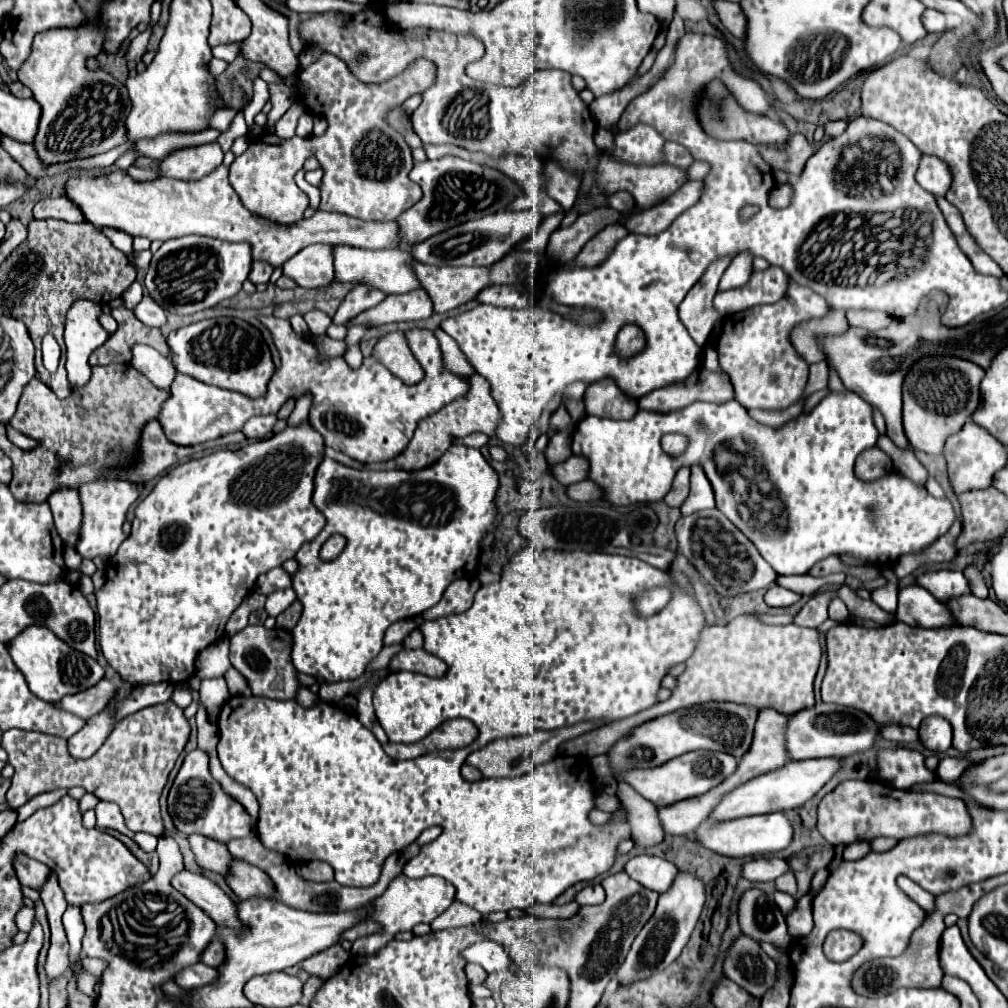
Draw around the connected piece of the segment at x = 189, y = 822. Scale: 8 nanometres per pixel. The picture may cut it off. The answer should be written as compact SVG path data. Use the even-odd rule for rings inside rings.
M192 750L190 754L186 754L184 764L172 784L172 794L168 798L168 812L174 820L174 826L186 836L202 834L206 838L228 844L228 840L256 834L254 820L244 810L244 806L234 798L230 798L212 778L208 770L208 754L202 750Z

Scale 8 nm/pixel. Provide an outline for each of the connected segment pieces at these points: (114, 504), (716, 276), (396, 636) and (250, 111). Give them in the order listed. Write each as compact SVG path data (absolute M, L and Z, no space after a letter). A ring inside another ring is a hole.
M98 480L80 486L80 500L84 508L84 524L80 532L80 540L76 544L76 550L82 554L82 558L110 558L118 552L120 544L126 540L122 532L122 524L126 520L128 506L138 498L140 488L132 482L112 482L112 480Z
M718 260L712 264L712 268L706 270L706 274L692 286L684 300L678 307L678 315L684 322L686 330L694 338L698 346L706 346L706 340L712 334L714 322L720 318L720 314L712 308L712 298L718 290L718 282L728 268L730 260Z
M418 616L418 618L408 618L408 620L400 620L396 624L392 624L384 636L384 644L390 646L390 644L400 644L412 630L420 628L424 624L424 618Z
M258 78L258 80L254 80L254 96L252 96L252 102L244 108L244 112L246 112L246 122L248 122L248 128L254 124L254 116L258 114L258 112L262 112L262 108L264 108L264 104L270 100L270 92L268 92L268 84L262 80L262 78Z

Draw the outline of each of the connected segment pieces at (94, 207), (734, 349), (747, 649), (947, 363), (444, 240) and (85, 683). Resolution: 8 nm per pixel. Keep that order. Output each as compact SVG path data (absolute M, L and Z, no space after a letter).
M218 166L212 174L184 182L176 178L156 178L150 182L134 182L126 172L112 170L98 178L70 178L66 182L68 198L80 206L84 218L98 228L110 226L132 236L144 236L148 240L170 240L178 236L198 234L212 236L226 242L248 242L252 246L254 260L266 260L272 266L282 266L290 256L306 248L308 244L350 244L358 248L402 248L400 226L394 222L364 222L358 218L316 210L308 220L294 224L276 224L248 212L234 188L228 182L228 168Z
M790 280L788 294L780 302L752 306L724 318L716 350L722 370L732 380L736 400L746 410L784 410L802 398L808 382L808 362L794 350L790 334L800 322L822 318L828 312L830 308L822 296Z
M742 614L726 626L706 626L700 632L696 650L684 662L686 670L676 678L676 688L666 702L658 702L632 718L594 728L578 738L572 738L570 742L564 742L560 750L572 756L606 754L620 738L630 734L632 728L680 708L692 708L706 702L734 702L754 706L756 710L774 708L784 714L812 708L814 678L820 658L820 634L814 628L804 628L798 624L770 626L760 622L754 614Z
M922 358L912 366L904 380L904 412L902 422L906 438L914 450L940 456L944 452L946 438L958 432L980 406L980 380L984 370L976 364L960 358Z
M536 210L496 212L496 214L488 214L480 220L470 220L456 228L448 228L448 232L438 232L436 236L430 236L428 240L424 240L424 244L416 244L416 248L410 248L410 252L418 262L424 262L424 264L490 266L490 264L498 262L502 256L506 256L520 240L526 240L538 224L540 222L538 222Z
M44 626L24 628L24 632L20 632L20 636L16 636L8 644L8 650L18 670L26 676L30 690L46 702L56 702L66 694L76 694L80 690L86 690L104 676L102 666L94 658L76 652L68 644L64 644L64 640L60 640L50 628Z

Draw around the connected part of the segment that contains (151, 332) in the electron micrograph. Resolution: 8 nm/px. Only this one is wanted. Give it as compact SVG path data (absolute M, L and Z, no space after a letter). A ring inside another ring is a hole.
M120 306L112 308L112 316L118 322L118 330L106 340L104 346L100 346L92 356L90 364L92 366L108 366L112 362L120 364L130 364L132 360L132 344L146 344L162 352L166 358L170 358L170 348L166 344L166 338L162 336L160 330L144 326L132 310Z

